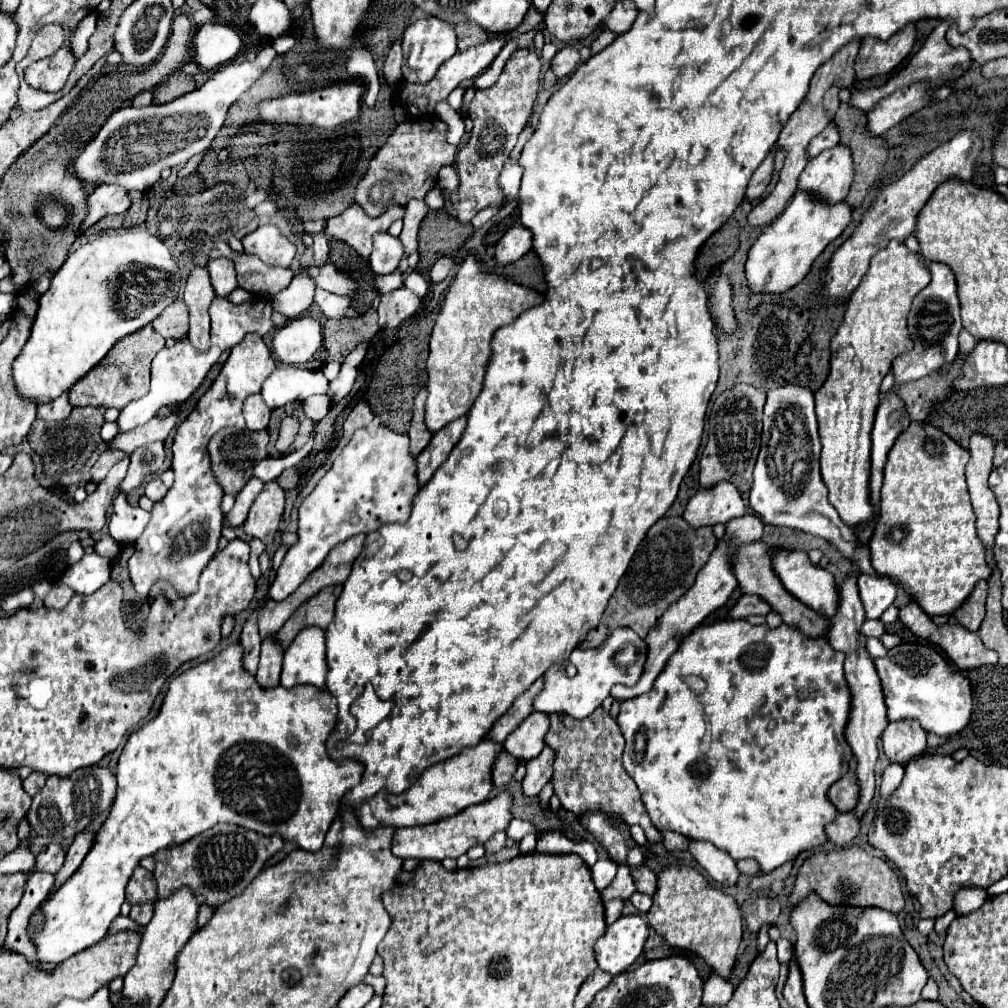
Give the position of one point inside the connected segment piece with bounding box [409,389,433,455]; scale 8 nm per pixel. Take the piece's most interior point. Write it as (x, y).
(420, 436)

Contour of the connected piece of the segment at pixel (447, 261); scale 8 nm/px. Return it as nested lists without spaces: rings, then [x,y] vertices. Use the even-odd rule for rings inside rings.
[[[439,257],[439,259],[435,261],[435,265],[431,267],[431,273],[429,273],[431,283],[443,281],[443,279],[447,277],[447,273],[449,273],[451,267],[453,267],[453,259],[451,259],[451,257]]]

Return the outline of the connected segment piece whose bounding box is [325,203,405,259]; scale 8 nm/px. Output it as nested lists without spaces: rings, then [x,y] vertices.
[[[353,203],[343,213],[327,219],[325,233],[335,239],[345,241],[361,257],[367,259],[373,245],[373,233],[387,231],[393,221],[403,219],[403,217],[405,217],[405,207],[391,207],[381,217],[371,219],[369,215],[365,215],[365,211],[357,203]]]

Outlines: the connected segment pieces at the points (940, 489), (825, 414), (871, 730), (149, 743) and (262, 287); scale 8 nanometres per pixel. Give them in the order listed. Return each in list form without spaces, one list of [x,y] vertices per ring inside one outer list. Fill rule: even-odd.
[[[913,421],[909,429],[897,437],[885,465],[881,513],[869,541],[871,561],[877,573],[891,575],[891,579],[907,587],[927,615],[951,615],[963,605],[979,581],[991,577],[991,567],[985,559],[987,551],[975,531],[975,513],[965,485],[965,465],[969,457],[967,449],[959,447],[937,427]]]
[[[891,241],[883,251],[871,259],[871,267],[863,277],[855,293],[851,293],[843,321],[831,339],[831,371],[819,393],[815,393],[815,413],[819,421],[821,439],[821,479],[829,489],[829,503],[837,509],[847,527],[867,527],[875,519],[875,505],[869,493],[871,471],[871,429],[875,411],[879,405],[879,385],[891,369],[891,361],[913,349],[907,333],[907,313],[913,297],[931,281],[929,269],[919,261],[917,253],[911,253],[903,243]]]
[[[853,575],[839,589],[839,609],[837,609],[837,615],[831,619],[831,629],[827,633],[827,641],[833,649],[845,653],[845,679],[851,689],[851,715],[849,715],[849,725],[847,725],[847,743],[851,745],[853,755],[859,759],[857,777],[861,783],[861,799],[855,807],[855,815],[859,815],[859,817],[865,815],[865,811],[869,809],[869,803],[873,799],[873,791],[875,791],[873,767],[877,761],[877,741],[879,741],[883,729],[889,725],[887,715],[885,715],[885,703],[883,703],[879,675],[873,667],[873,659],[869,657],[869,653],[865,649],[867,637],[861,635],[863,621],[865,621],[865,611],[863,611],[859,591],[857,591],[857,579]]]
[[[233,643],[233,645],[225,647],[219,655],[215,655],[213,659],[209,659],[205,663],[199,663],[199,665],[187,669],[185,673],[177,675],[169,683],[169,689],[167,689],[167,693],[163,697],[159,713],[149,723],[143,723],[137,731],[133,731],[129,735],[129,739],[127,739],[127,745],[125,745],[125,749],[123,749],[123,753],[119,757],[119,765],[117,765],[119,789],[117,789],[115,803],[113,803],[105,823],[95,831],[95,839],[93,839],[93,845],[91,845],[87,857],[83,859],[81,867],[59,887],[59,891],[55,895],[51,895],[43,903],[43,913],[45,913],[47,923],[45,923],[43,931],[35,937],[39,961],[59,965],[65,959],[69,959],[71,955],[75,955],[77,951],[83,951],[83,949],[95,945],[97,941],[101,941],[107,935],[107,929],[109,929],[111,921],[119,915],[119,909],[121,909],[121,905],[125,901],[125,885],[127,885],[133,869],[139,865],[139,861],[143,857],[155,855],[155,851],[163,849],[163,847],[169,847],[169,845],[175,845],[175,843],[183,843],[183,841],[187,841],[187,839],[191,839],[191,837],[215,827],[217,823],[233,823],[233,825],[247,827],[247,829],[263,833],[263,835],[279,833],[285,841],[291,841],[291,843],[295,843],[297,847],[301,847],[305,851],[319,851],[319,847],[323,845],[325,833],[327,833],[329,825],[333,823],[333,819],[335,819],[335,815],[339,811],[341,799],[345,797],[347,791],[351,791],[361,781],[361,773],[363,773],[363,765],[357,763],[357,761],[343,761],[341,765],[337,765],[335,761],[331,761],[327,757],[325,741],[327,741],[329,733],[333,731],[335,721],[337,721],[337,701],[325,689],[317,689],[317,687],[311,687],[311,685],[297,685],[297,687],[291,687],[291,689],[277,685],[273,689],[263,689],[257,683],[255,675],[251,675],[243,667],[243,647],[241,647],[241,643]]]
[[[219,243],[217,249],[211,251],[211,259],[215,259],[215,257],[231,259],[235,263],[235,269],[237,269],[239,287],[243,287],[247,291],[253,291],[255,295],[265,297],[265,299],[279,293],[281,289],[285,289],[295,275],[293,269],[267,267],[255,255],[237,253],[227,243]]]

